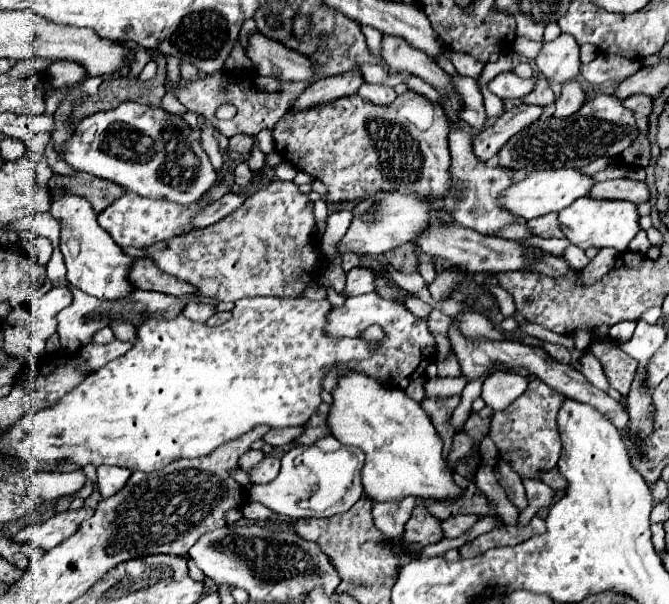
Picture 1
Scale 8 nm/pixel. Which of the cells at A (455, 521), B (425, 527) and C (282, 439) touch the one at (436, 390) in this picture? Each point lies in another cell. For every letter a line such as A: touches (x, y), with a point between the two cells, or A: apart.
A: apart
B: apart
C: apart

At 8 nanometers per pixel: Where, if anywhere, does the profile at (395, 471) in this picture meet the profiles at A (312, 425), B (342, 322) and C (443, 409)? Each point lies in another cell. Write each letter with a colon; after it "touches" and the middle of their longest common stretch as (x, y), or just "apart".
A: touches (326, 420)
B: touches (374, 379)
C: touches (435, 430)

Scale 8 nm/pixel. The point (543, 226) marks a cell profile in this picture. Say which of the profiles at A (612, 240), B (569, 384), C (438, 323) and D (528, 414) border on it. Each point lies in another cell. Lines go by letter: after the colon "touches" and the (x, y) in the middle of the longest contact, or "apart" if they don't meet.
A: touches (559, 226)
B: apart
C: apart
D: apart

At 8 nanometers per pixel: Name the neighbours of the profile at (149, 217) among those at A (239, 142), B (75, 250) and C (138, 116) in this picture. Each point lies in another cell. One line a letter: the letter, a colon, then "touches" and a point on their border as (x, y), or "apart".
A: apart
B: touches (108, 232)
C: touches (163, 199)

